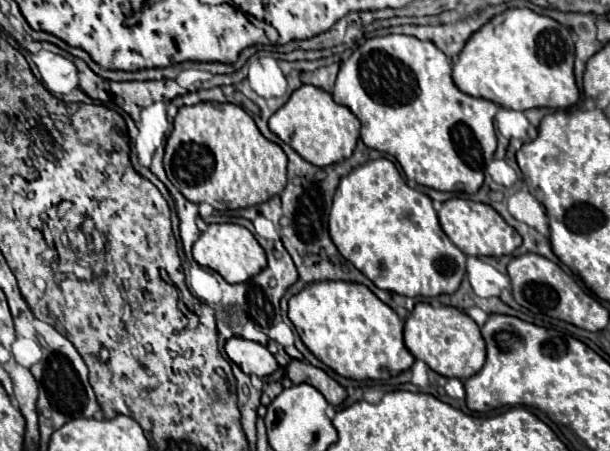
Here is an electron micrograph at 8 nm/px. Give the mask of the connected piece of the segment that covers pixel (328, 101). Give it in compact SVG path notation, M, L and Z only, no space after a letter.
M311 84L299 86L281 110L269 118L269 130L315 166L329 166L349 158L359 140L359 126L357 116L347 106L335 104L329 92Z

